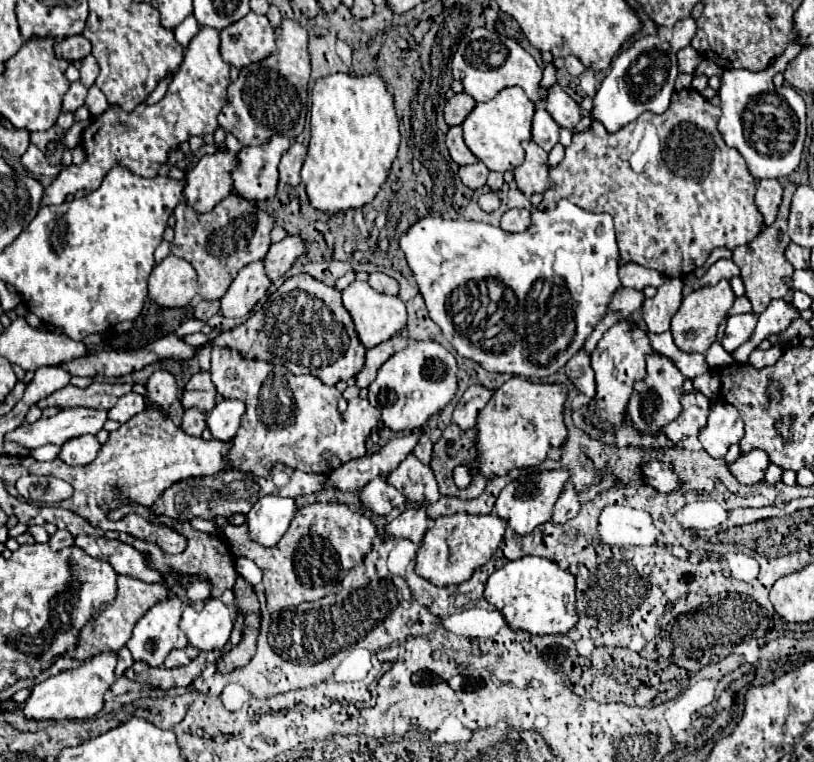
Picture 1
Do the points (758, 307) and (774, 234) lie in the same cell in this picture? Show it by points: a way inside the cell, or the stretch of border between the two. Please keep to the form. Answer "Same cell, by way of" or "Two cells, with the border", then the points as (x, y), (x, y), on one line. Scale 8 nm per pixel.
Same cell, by way of (757, 282)

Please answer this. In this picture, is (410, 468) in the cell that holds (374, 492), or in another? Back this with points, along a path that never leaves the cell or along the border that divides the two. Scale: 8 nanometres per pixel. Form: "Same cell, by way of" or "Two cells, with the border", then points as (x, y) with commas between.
Two cells, with the border (390, 472), (389, 483), (392, 483), (397, 489), (400, 489), (405, 494), (405, 497), (407, 498), (407, 504)

